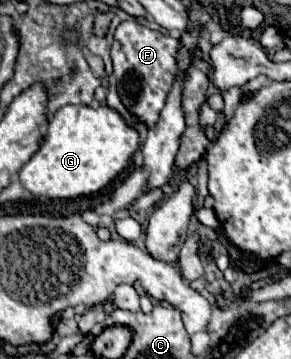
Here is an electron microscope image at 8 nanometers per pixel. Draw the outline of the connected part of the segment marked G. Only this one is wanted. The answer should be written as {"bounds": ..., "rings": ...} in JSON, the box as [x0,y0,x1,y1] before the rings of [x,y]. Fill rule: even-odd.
{"bounds":[20,106,138,200],"rings":[[[62,106],[48,120],[48,130],[36,154],[20,168],[20,182],[26,190],[30,190],[36,196],[68,198],[68,200],[88,196],[106,188],[124,168],[128,168],[136,148],[138,148],[138,132],[128,128],[116,110],[108,106],[100,106],[98,110],[90,106]]]}

